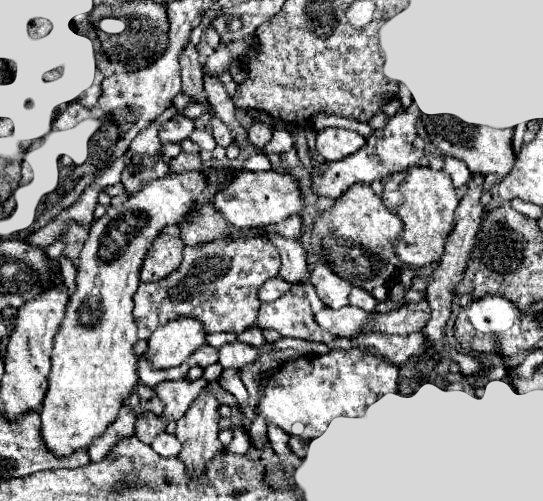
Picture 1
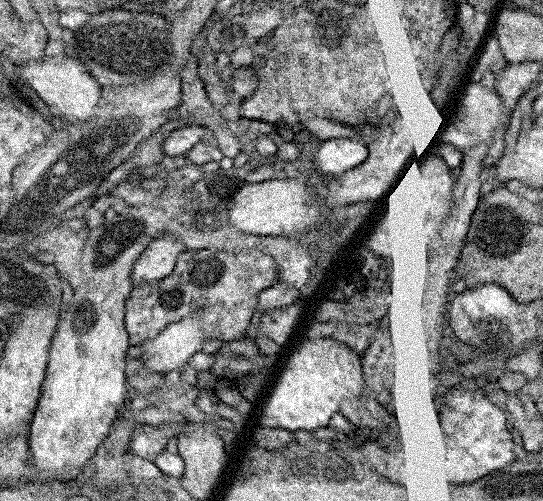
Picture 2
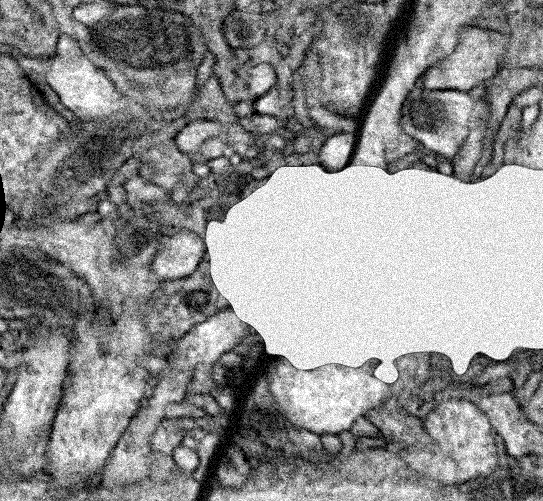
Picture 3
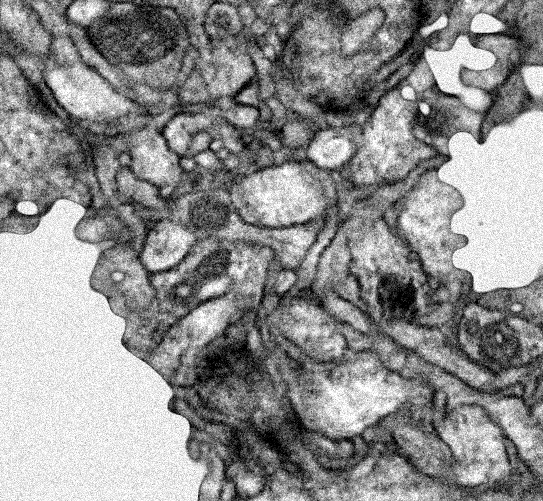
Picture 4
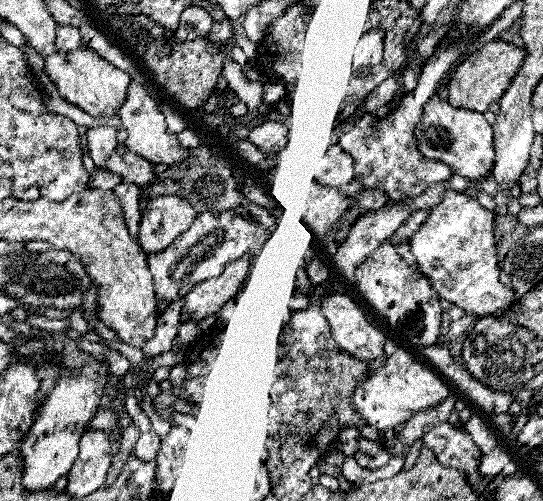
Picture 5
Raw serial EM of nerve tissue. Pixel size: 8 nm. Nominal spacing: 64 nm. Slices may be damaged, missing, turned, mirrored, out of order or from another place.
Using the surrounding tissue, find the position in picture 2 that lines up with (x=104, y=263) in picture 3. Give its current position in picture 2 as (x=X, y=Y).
(x=87, y=264)

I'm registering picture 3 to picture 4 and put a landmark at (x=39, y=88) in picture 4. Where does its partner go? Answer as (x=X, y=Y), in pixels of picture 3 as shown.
(x=44, y=90)

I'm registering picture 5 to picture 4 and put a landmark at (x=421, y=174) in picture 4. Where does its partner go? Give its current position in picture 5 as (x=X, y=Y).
(x=435, y=195)

